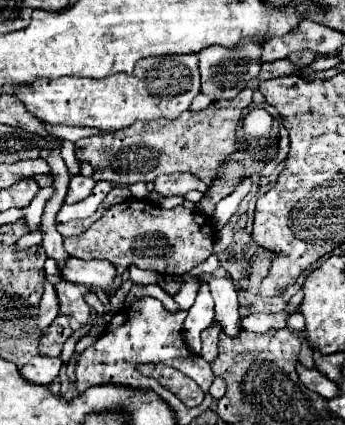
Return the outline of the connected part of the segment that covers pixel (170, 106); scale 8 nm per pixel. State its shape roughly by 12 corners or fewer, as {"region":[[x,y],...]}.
{"region":[[198,55],[132,75],[20,85],[50,125],[118,131],[176,119],[200,93]]}

